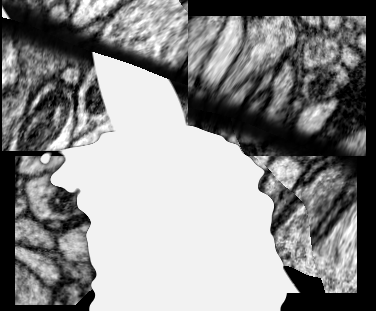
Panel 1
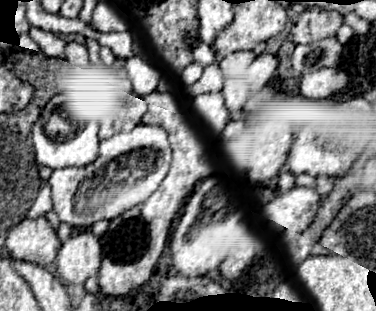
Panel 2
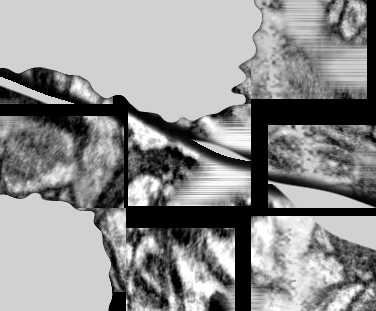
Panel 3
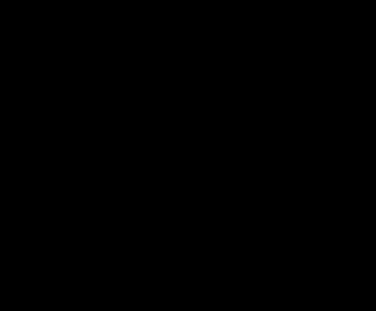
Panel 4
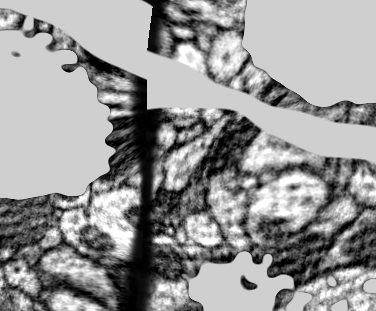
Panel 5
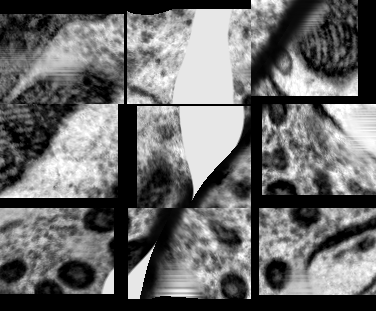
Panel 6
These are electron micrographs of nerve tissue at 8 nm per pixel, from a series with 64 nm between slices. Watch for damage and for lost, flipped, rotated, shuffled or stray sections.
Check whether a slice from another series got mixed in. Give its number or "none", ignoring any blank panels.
6

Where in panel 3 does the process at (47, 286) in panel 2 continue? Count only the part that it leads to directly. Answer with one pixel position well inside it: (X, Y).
(337, 302)

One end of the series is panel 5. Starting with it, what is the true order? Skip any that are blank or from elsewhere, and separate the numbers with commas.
5, 3, 1, 2

